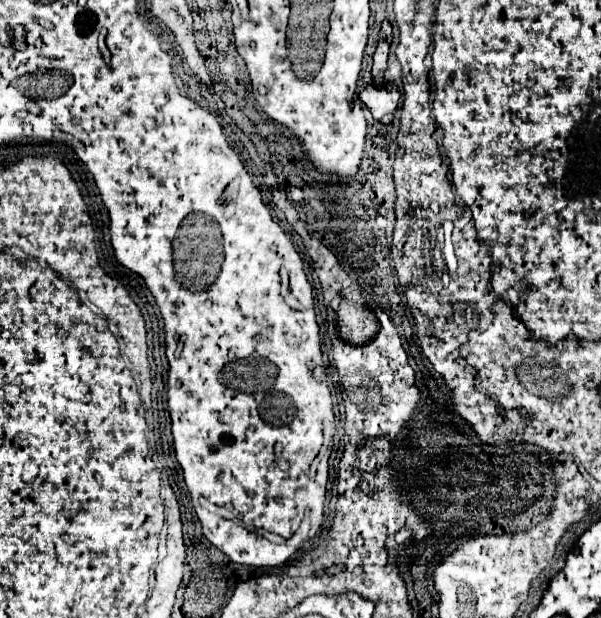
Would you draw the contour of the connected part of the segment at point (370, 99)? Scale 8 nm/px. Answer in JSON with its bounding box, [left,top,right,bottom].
[360,84,400,122]

